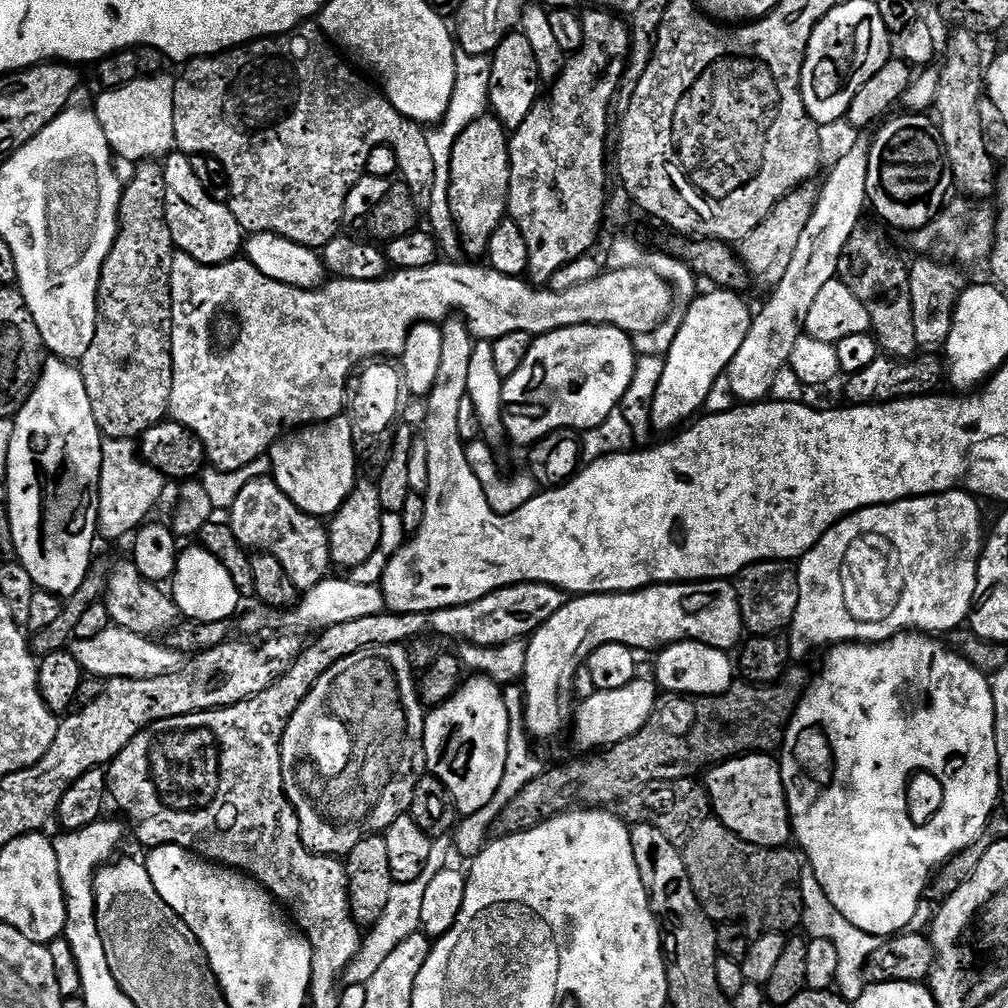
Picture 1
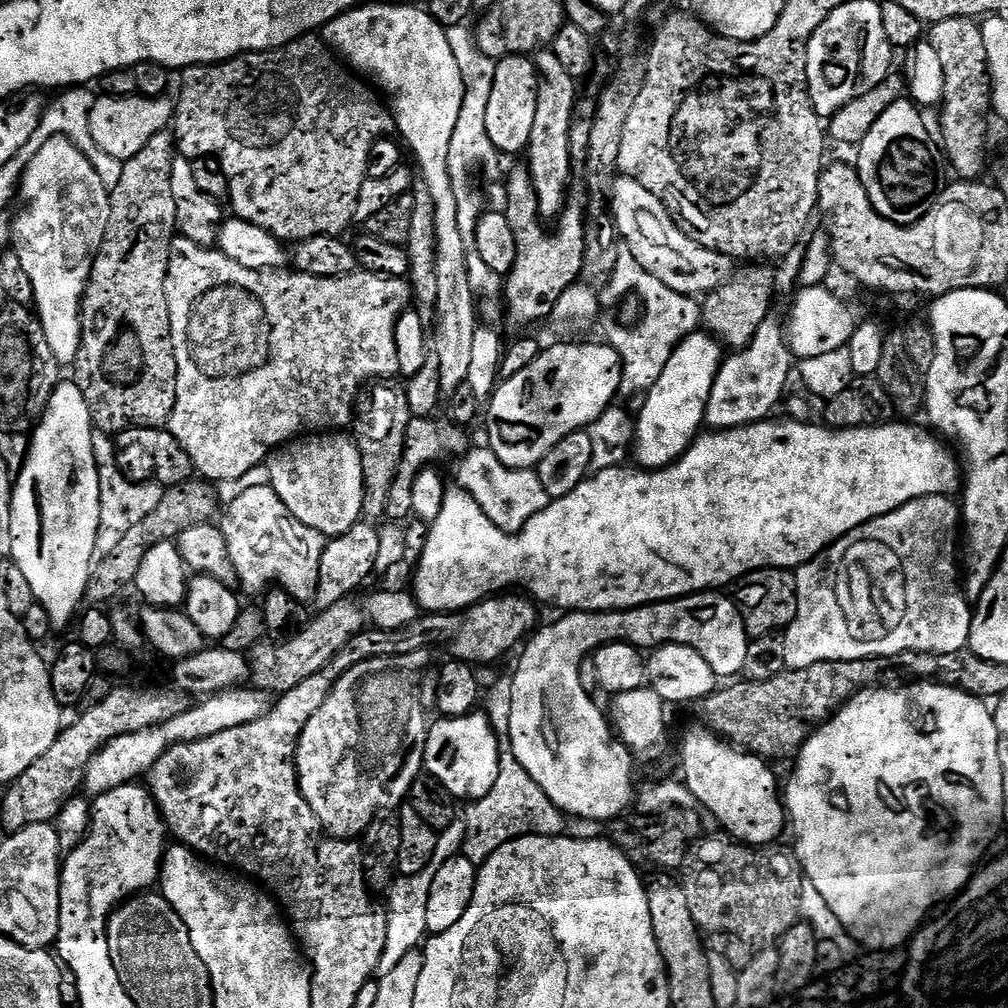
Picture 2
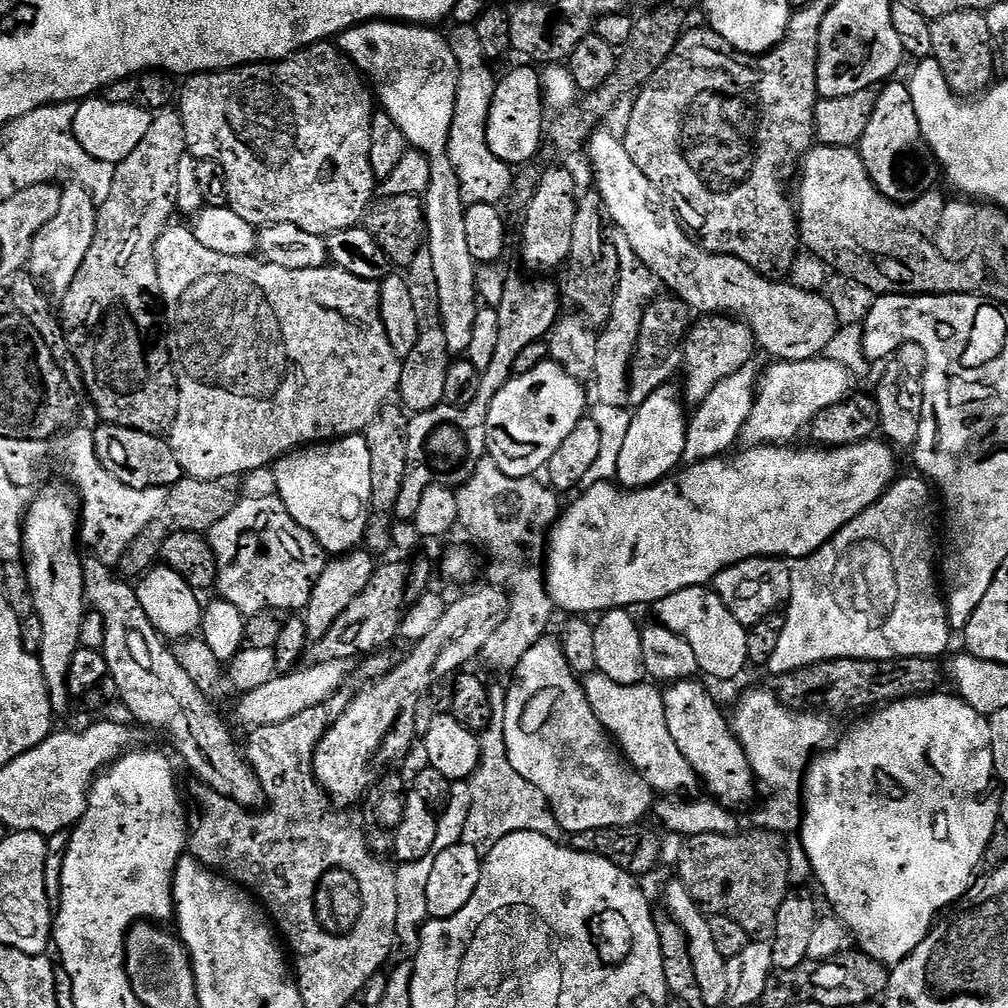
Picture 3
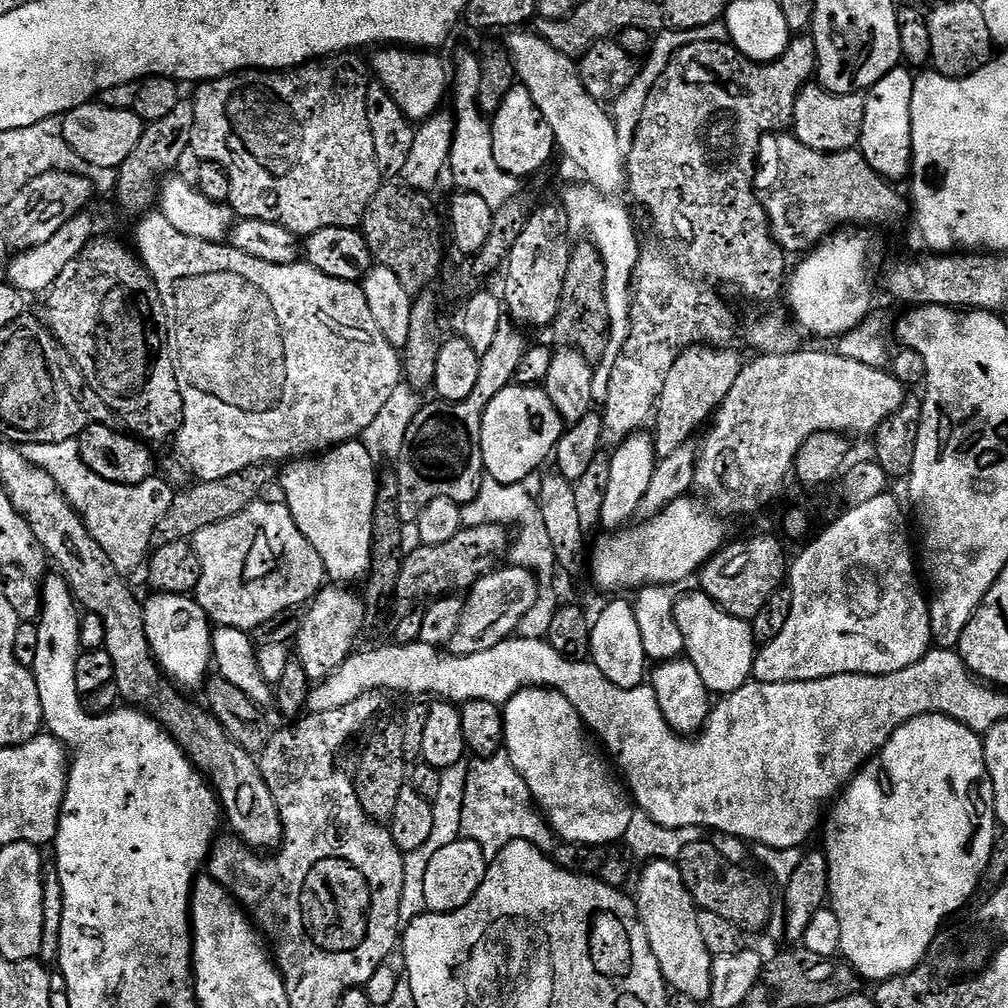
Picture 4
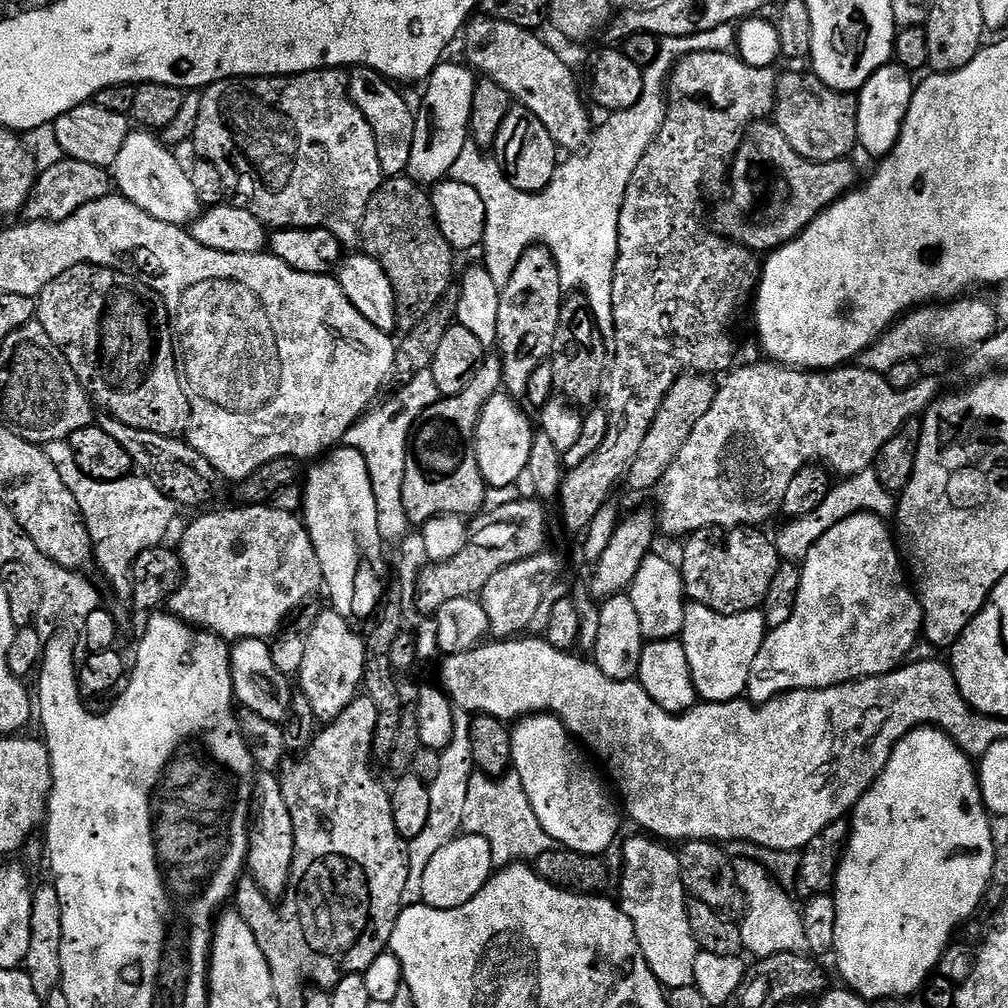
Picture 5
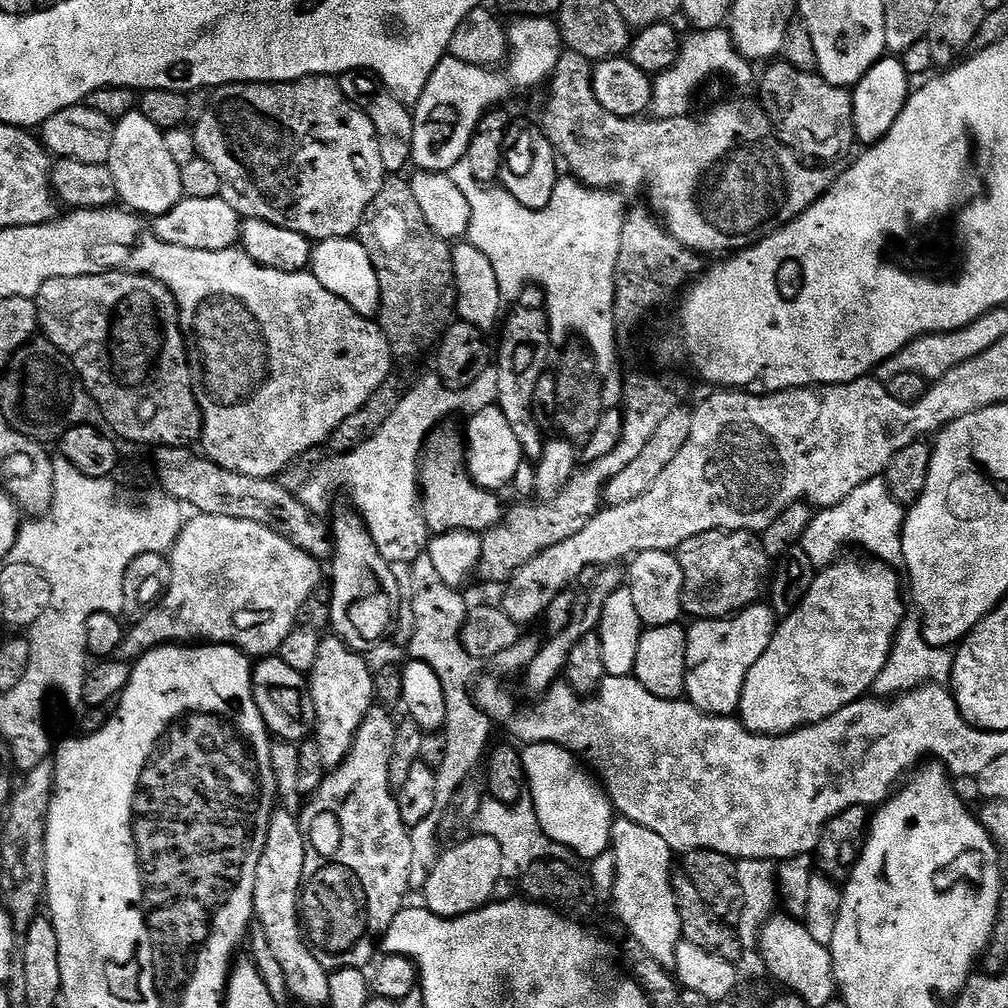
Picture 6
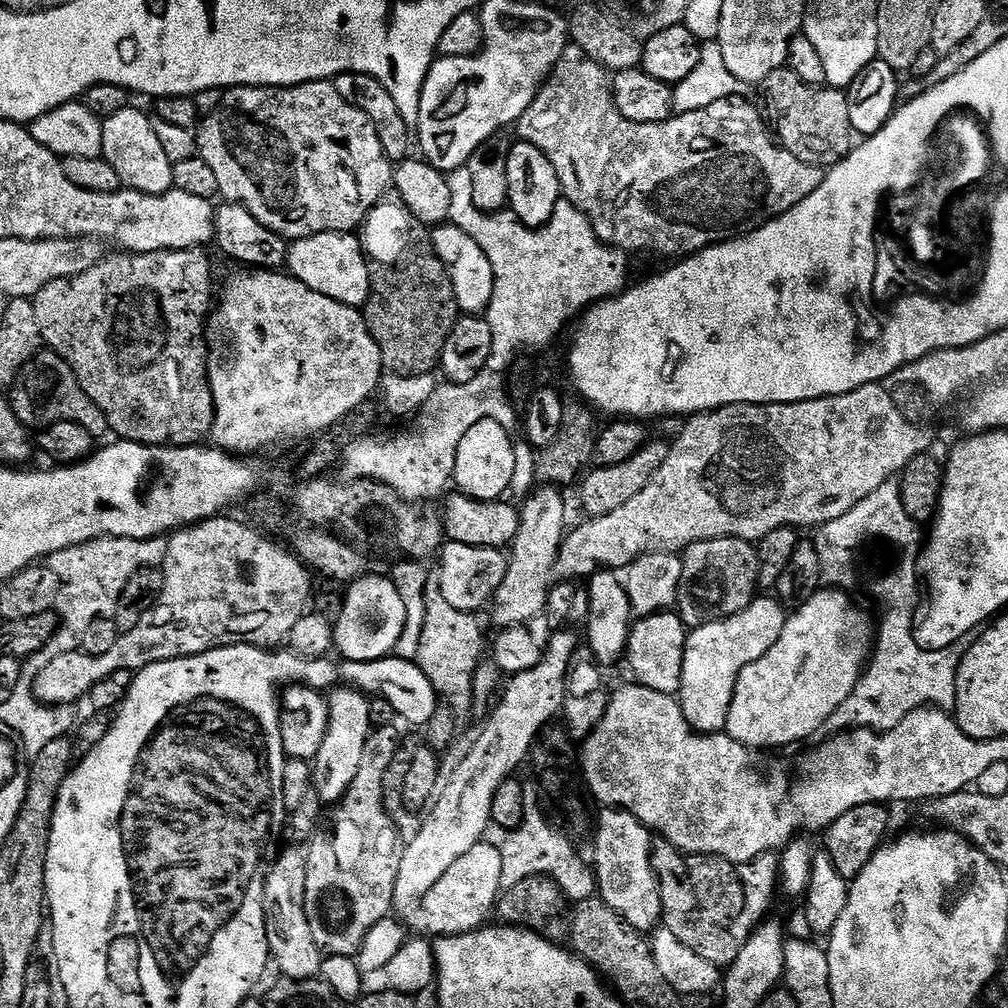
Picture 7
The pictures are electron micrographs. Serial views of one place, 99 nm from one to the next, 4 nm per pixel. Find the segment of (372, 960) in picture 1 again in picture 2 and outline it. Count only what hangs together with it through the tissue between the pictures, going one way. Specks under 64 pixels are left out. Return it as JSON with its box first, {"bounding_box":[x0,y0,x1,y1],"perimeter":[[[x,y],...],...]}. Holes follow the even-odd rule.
{"bounding_box":[384,822,465,951],"perimeter":[[[454,822],[448,825],[437,833],[434,854],[431,856],[431,862],[426,867],[418,872],[393,877],[392,883],[388,885],[385,893],[387,895],[387,907],[384,908],[387,924],[387,943],[393,944],[393,942],[402,941],[401,949],[403,951],[411,951],[421,943],[423,936],[427,933],[426,902],[429,900],[429,890],[430,886],[433,885],[434,876],[437,874],[438,868],[449,857],[455,856],[461,851],[464,838],[465,828],[463,823]]]}

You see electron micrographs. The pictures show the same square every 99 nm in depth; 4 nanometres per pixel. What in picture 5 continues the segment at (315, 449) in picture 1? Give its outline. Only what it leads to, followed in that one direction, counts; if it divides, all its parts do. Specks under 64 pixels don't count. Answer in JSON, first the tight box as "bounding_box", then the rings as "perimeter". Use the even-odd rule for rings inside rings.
{"bounding_box":[302,446,386,622],"perimeter":[[[337,446],[327,453],[326,458],[313,463],[308,477],[302,480],[303,505],[302,519],[314,542],[318,554],[320,569],[324,575],[323,587],[332,595],[334,610],[342,614],[349,622],[363,620],[368,622],[377,612],[385,594],[384,549],[386,543],[381,538],[378,528],[378,502],[374,498],[370,474],[367,472],[367,460],[357,449]]]}

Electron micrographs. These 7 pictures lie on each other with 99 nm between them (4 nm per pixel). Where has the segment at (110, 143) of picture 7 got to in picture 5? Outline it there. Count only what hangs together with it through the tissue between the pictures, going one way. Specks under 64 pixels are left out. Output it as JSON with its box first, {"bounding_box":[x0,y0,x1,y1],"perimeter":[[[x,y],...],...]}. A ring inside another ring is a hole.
{"bounding_box":[114,130,202,226],"perimeter":[[[147,130],[129,131],[126,142],[122,142],[114,165],[114,184],[119,195],[146,210],[146,214],[158,218],[158,222],[188,226],[202,211],[188,172],[178,166],[175,151]]]}

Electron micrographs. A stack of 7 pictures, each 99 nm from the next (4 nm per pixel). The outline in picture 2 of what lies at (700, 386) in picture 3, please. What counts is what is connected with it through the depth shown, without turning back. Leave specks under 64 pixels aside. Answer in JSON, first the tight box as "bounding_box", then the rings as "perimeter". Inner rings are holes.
{"bounding_box":[702,262,776,350],"perimeter":[[[752,262],[749,268],[737,271],[731,278],[725,279],[720,287],[703,297],[702,324],[711,335],[729,349],[739,350],[752,340],[758,326],[769,319],[772,308],[772,291],[776,288],[776,272],[767,268],[767,263]]]}

